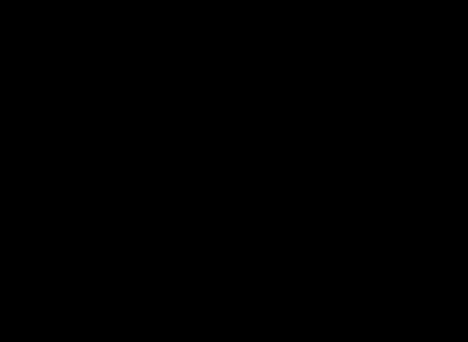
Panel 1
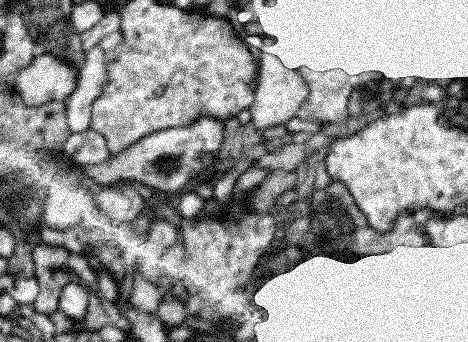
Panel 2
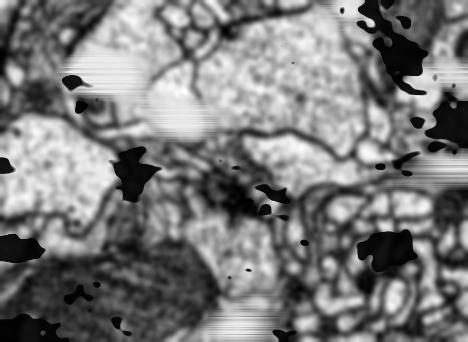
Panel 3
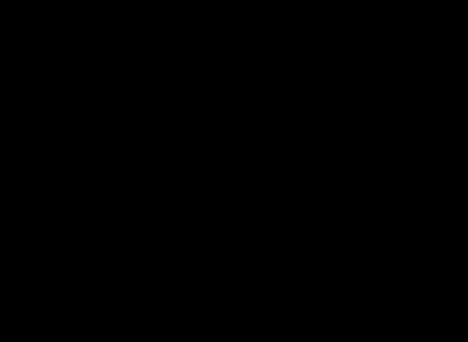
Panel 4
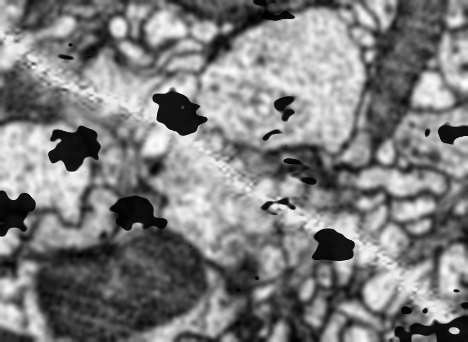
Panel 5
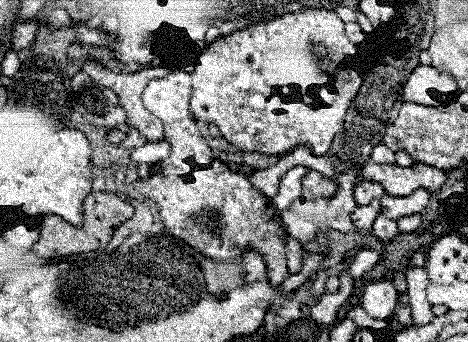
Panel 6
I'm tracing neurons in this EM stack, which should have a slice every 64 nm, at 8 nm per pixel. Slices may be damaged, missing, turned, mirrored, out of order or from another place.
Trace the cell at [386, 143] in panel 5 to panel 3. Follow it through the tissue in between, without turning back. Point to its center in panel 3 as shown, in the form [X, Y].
[378, 130]

